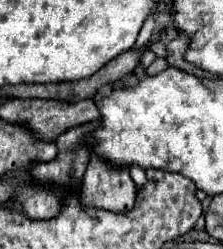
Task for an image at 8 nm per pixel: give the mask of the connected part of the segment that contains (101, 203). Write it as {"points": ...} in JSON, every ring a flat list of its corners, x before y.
{"points":[[94,156,82,180,80,200,84,208,128,212,136,202,136,186,128,170,114,170,110,164]]}

